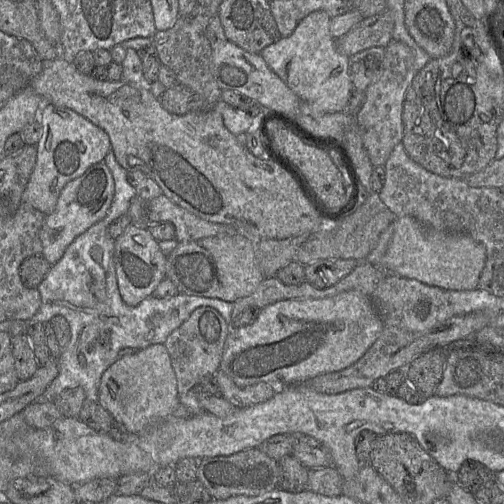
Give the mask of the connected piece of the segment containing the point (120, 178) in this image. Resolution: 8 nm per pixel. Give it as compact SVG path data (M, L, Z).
M112 150L106 154L103 162L111 170L114 179L115 191L111 206L106 216L77 236L67 247L61 259L51 266L48 274L37 287L41 296L41 306L31 319L25 321L27 329L34 323L48 323L52 317L60 315L67 320L71 330L71 339L57 358L59 373L40 400L53 400L65 389L81 388L85 393L85 400L97 401L101 377L105 370L119 358L120 350L123 348L144 349L153 344L164 344L170 333L186 321L198 307L212 307L223 316L229 325L232 322L233 303L217 298L186 294L158 298L151 295L137 306L129 306L123 301L118 289L114 266L115 240L109 236L108 227L116 218L128 213L131 200L137 196L137 189L127 181L128 171L118 163Z

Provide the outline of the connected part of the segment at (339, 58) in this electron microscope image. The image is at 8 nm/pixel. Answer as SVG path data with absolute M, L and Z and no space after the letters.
M314 11L303 18L294 32L286 38L265 47L260 55L268 67L313 110L323 113L344 112L353 93L349 58L336 48L336 40L330 33L329 15Z

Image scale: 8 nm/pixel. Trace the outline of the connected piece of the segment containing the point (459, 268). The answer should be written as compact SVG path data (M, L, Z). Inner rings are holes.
M410 216L396 218L395 229L381 268L388 274L415 279L443 290L474 290L487 260L485 247L464 234L451 234L426 227Z

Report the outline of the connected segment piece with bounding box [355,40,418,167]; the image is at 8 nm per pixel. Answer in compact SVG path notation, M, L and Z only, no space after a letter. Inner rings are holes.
M391 41L385 48L382 75L365 90L365 100L355 115L355 123L363 132L363 145L374 167L384 166L394 147L403 139L403 104L406 92L415 77L414 55L403 42Z

